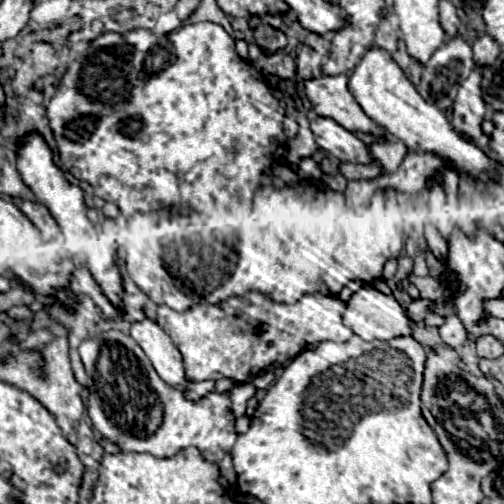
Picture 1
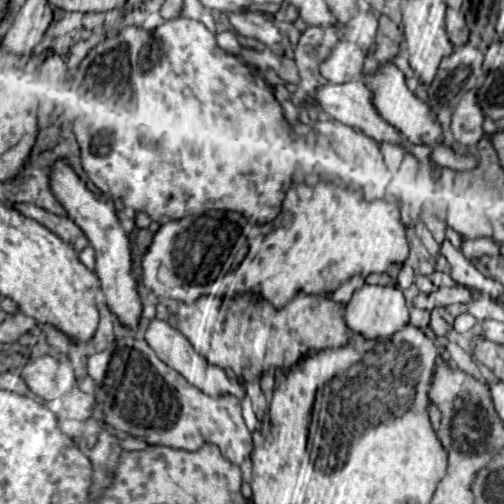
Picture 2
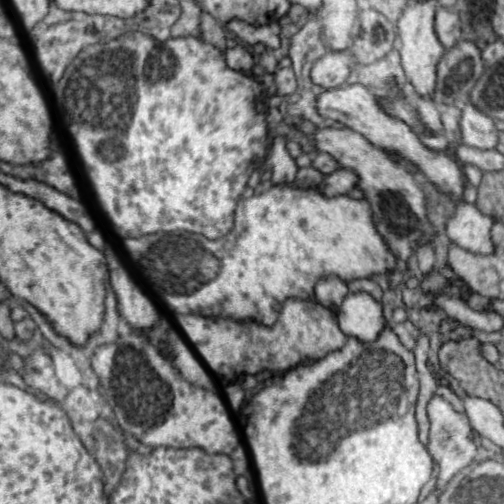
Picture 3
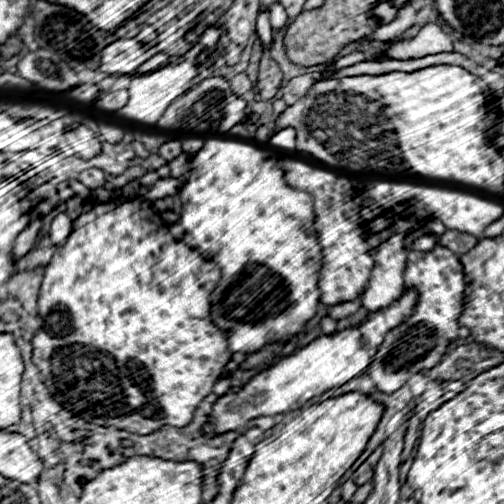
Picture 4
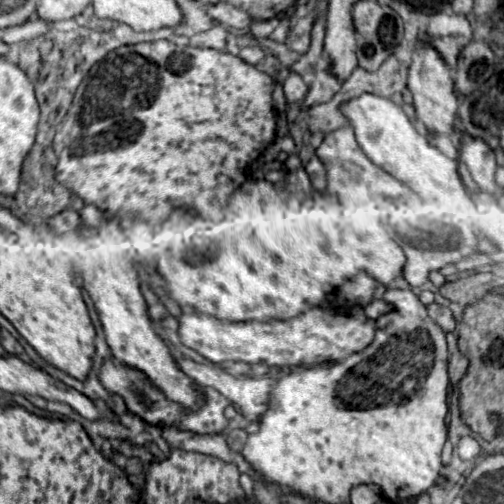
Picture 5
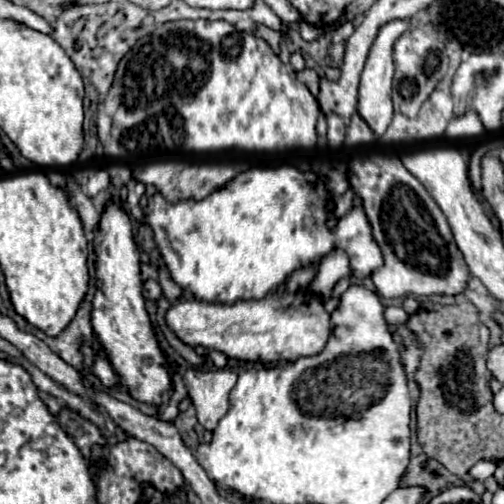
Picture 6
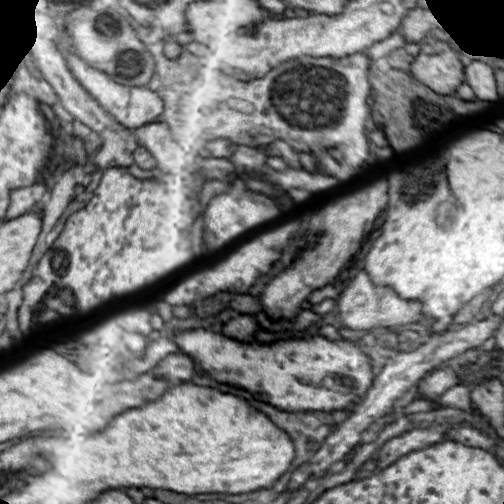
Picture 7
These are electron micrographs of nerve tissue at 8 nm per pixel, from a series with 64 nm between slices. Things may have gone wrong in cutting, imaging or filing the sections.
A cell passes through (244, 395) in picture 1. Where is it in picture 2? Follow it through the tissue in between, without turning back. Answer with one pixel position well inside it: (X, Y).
(250, 417)

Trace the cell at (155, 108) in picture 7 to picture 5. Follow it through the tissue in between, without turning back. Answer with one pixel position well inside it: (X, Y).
(340, 43)

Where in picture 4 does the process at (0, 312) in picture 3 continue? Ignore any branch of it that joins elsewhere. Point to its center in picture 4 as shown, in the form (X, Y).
(362, 492)

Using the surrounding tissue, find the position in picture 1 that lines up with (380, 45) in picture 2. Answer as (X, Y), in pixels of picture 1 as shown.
(372, 38)

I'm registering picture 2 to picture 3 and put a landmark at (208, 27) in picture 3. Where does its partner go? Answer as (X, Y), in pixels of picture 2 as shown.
(197, 10)

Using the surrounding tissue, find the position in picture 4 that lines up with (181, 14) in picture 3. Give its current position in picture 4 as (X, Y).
(12, 308)

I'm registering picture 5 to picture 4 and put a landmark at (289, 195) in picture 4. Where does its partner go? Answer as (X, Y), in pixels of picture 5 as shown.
(293, 309)

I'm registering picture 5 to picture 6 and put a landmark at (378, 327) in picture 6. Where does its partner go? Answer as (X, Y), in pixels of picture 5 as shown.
(416, 310)

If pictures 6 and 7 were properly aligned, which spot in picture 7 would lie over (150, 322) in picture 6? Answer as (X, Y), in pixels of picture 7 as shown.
(273, 348)

